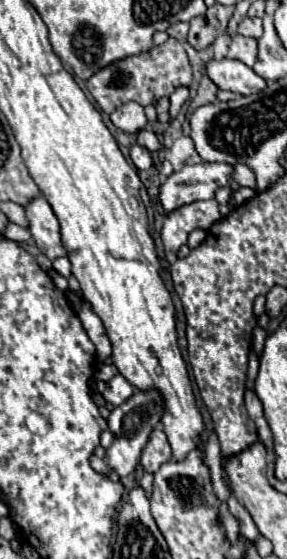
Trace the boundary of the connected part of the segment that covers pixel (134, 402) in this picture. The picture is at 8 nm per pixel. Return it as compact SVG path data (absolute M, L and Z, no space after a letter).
M136 390L122 406L114 408L108 416L108 426L110 432L114 434L114 442L110 448L106 448L104 454L104 462L108 466L108 474L110 478L126 478L128 474L134 472L140 452L144 448L144 444L148 442L148 436L152 432L152 428L160 422L162 418L162 396L158 392L140 392Z

